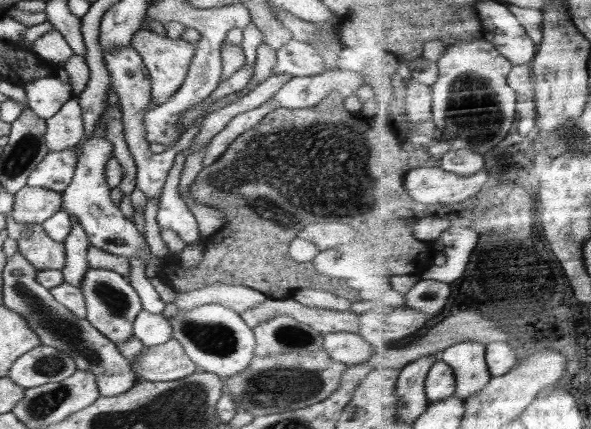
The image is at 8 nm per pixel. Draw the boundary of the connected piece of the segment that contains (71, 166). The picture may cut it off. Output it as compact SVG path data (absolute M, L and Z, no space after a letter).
M75 147L62 151L49 151L30 172L27 184L30 187L46 188L60 194L71 182L76 164Z

